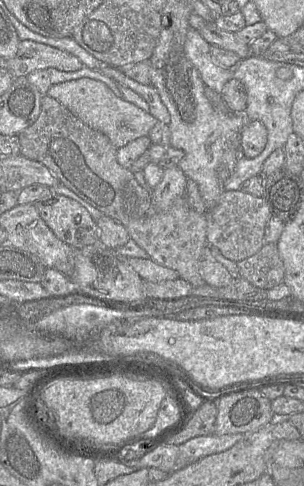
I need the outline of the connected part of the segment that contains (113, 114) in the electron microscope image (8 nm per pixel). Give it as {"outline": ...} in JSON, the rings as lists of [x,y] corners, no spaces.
{"outline":[[[80,78],[51,85],[46,94],[56,99],[90,128],[106,135],[116,149],[137,138],[148,136],[158,122],[150,113],[117,97],[105,84],[94,79]]]}

